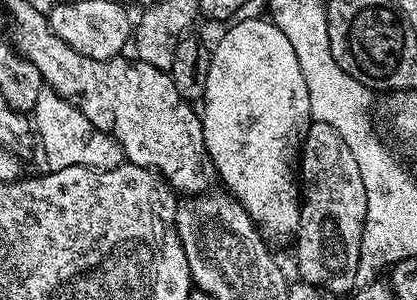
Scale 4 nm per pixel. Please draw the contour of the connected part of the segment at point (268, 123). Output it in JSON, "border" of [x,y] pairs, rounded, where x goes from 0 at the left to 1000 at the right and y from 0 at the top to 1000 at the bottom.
{"border":[[[583,57],[580,73],[564,70],[552,103],[523,140],[523,157],[511,157],[504,187],[504,223],[499,227],[499,267],[494,270],[494,307],[489,337],[480,353],[480,390],[484,400],[484,437],[494,470],[494,507],[504,517],[504,540],[513,550],[520,590],[535,607],[540,630],[573,673],[595,707],[595,720],[609,750],[628,770],[631,783],[695,780],[703,783],[715,760],[724,677],[719,670],[719,517],[724,480],[731,467],[748,397],[743,387],[743,350],[739,347],[739,280],[729,280],[729,240],[719,240],[719,200],[710,200],[710,173],[700,173],[700,147],[691,147],[691,120],[671,107],[671,93],[635,57],[616,60]]]}

